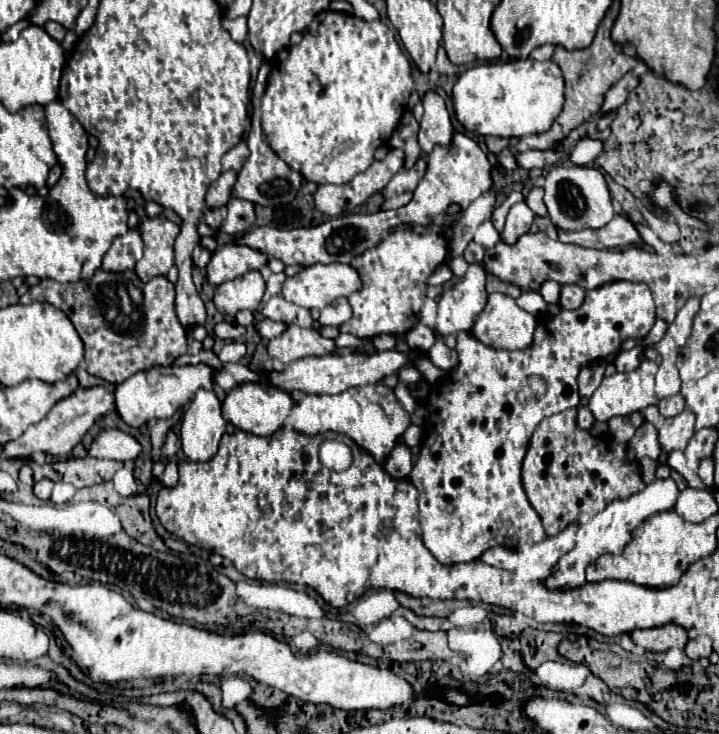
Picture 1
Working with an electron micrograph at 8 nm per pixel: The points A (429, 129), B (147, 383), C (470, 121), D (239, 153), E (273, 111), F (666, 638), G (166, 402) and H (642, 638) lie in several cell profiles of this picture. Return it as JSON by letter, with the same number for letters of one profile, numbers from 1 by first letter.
{"A":1,"B":2,"C":3,"D":4,"E":5,"F":6,"G":2,"H":6}

